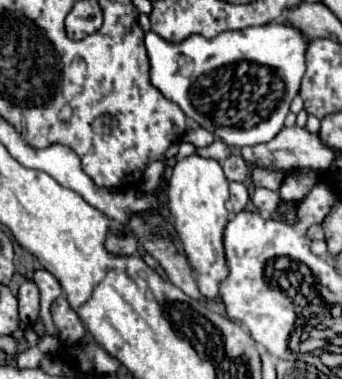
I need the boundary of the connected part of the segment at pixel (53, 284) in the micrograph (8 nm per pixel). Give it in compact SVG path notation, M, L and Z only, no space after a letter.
M37 271L33 281L37 283L39 293L41 293L41 317L45 323L51 323L51 321L47 321L47 315L51 315L49 307L57 297L63 295L63 289L61 289L59 281L49 271Z

